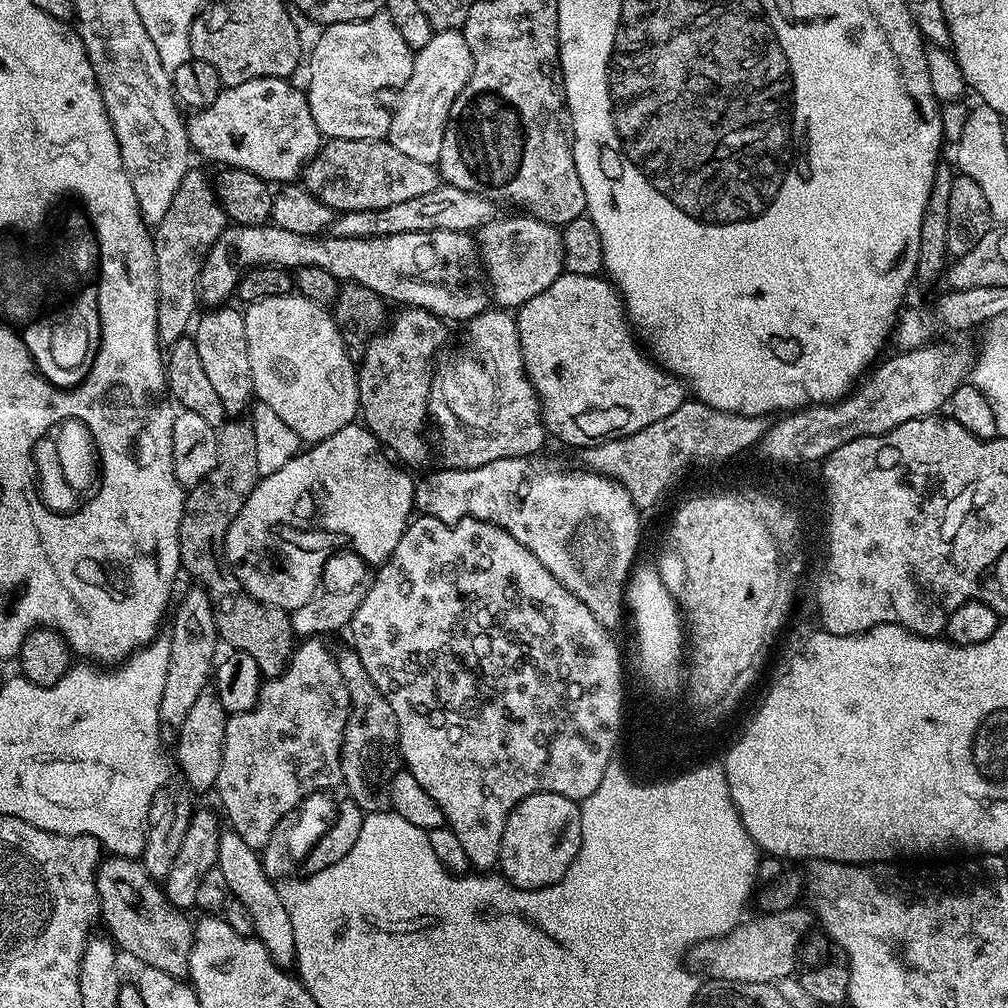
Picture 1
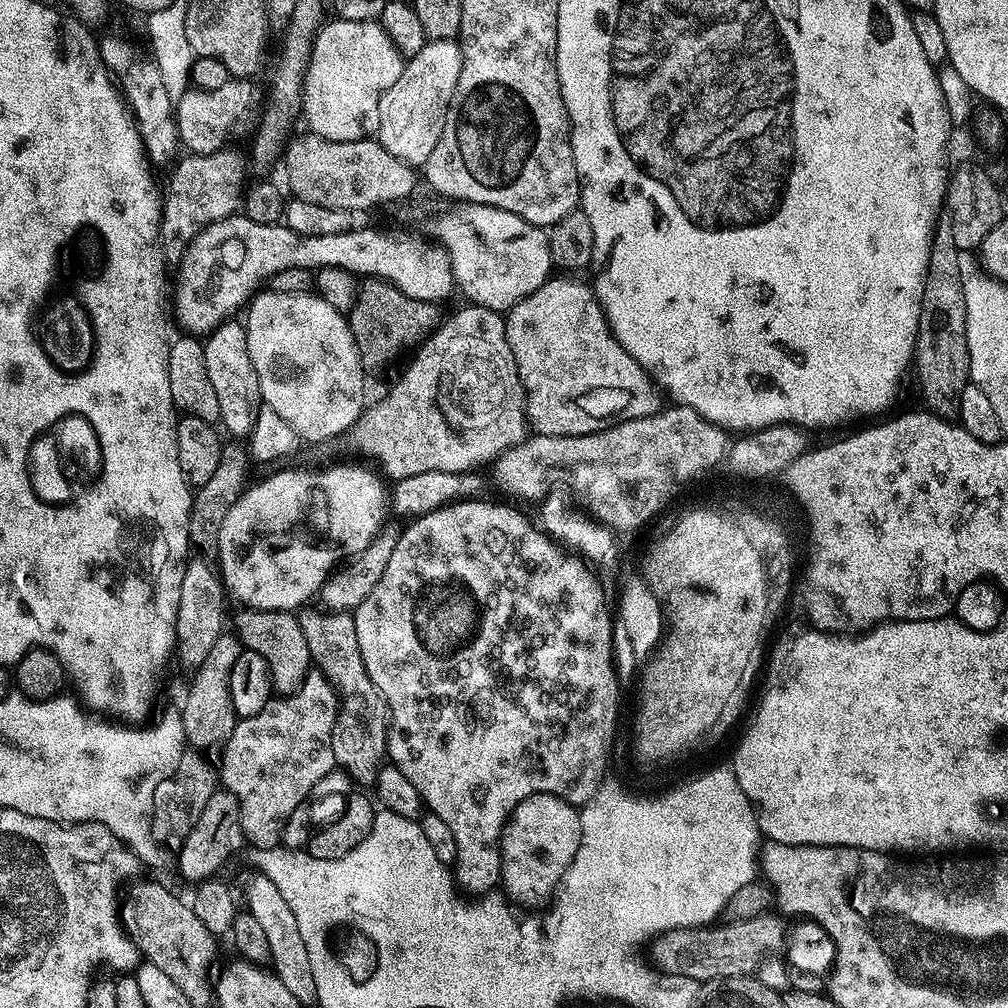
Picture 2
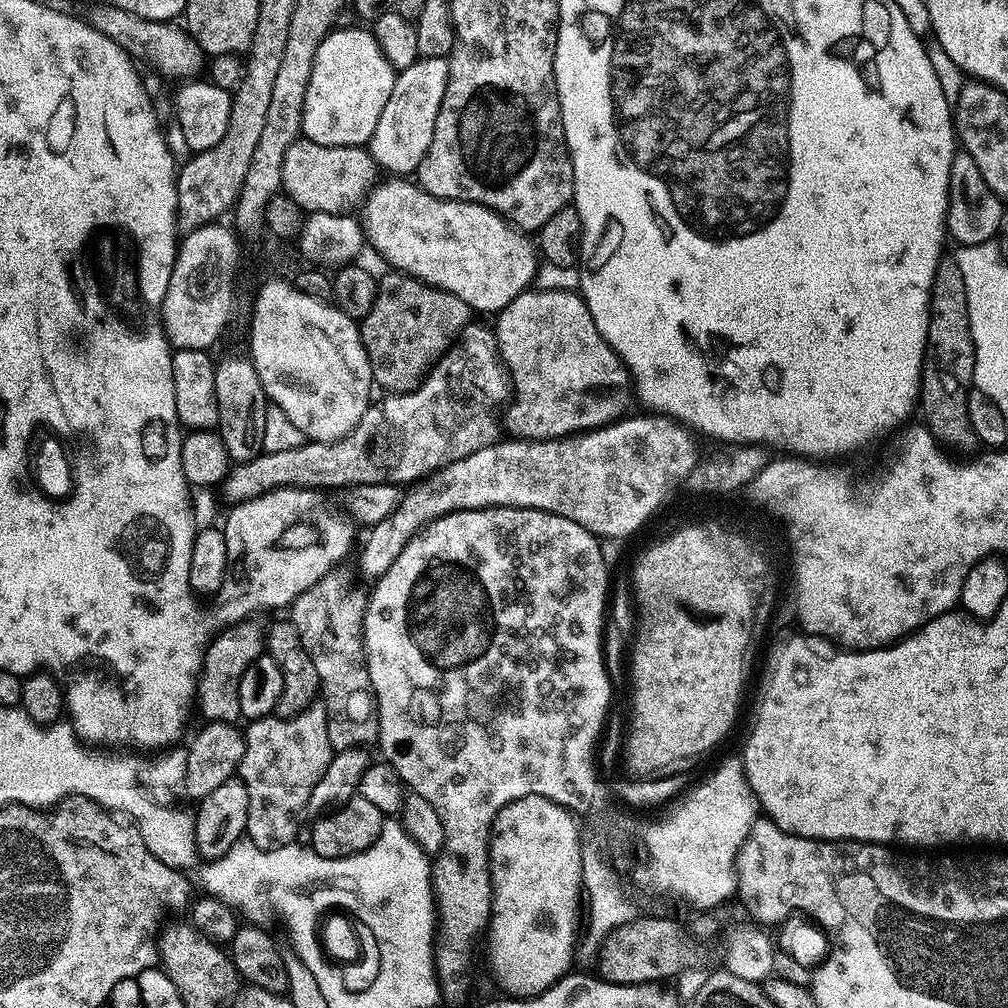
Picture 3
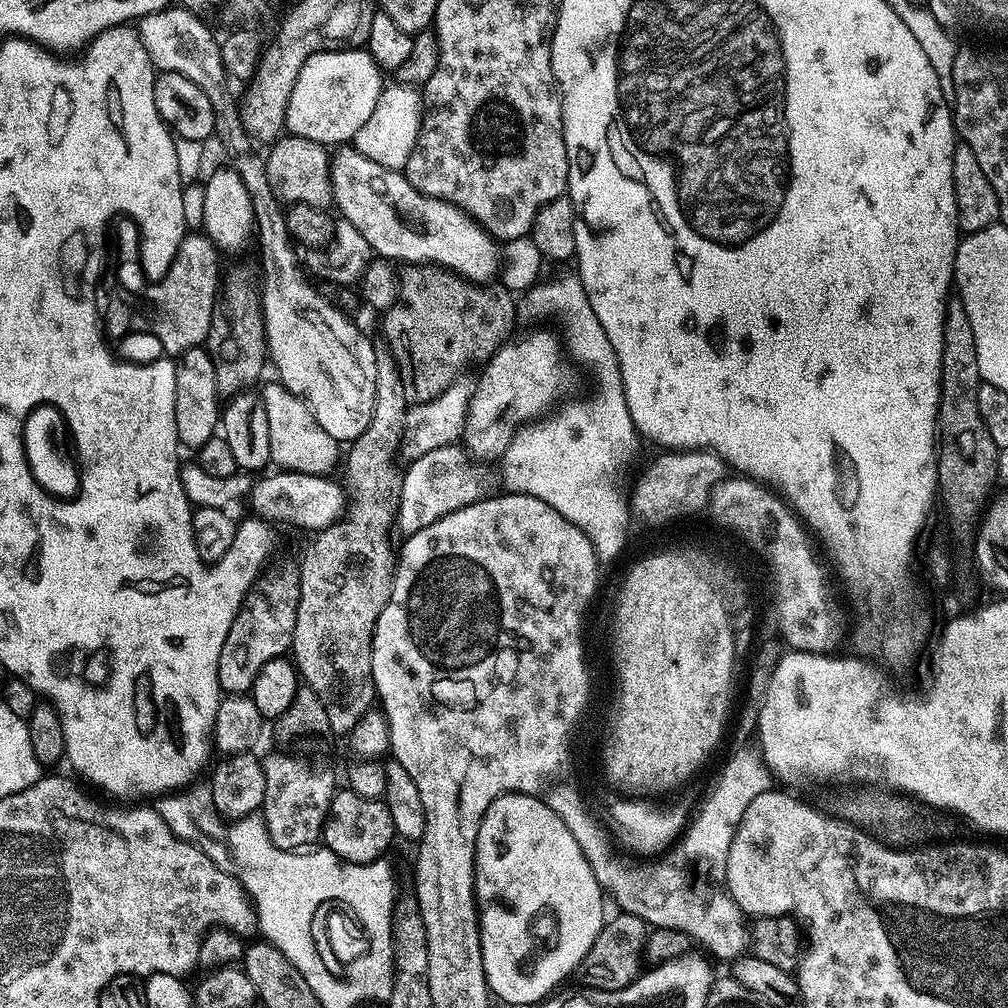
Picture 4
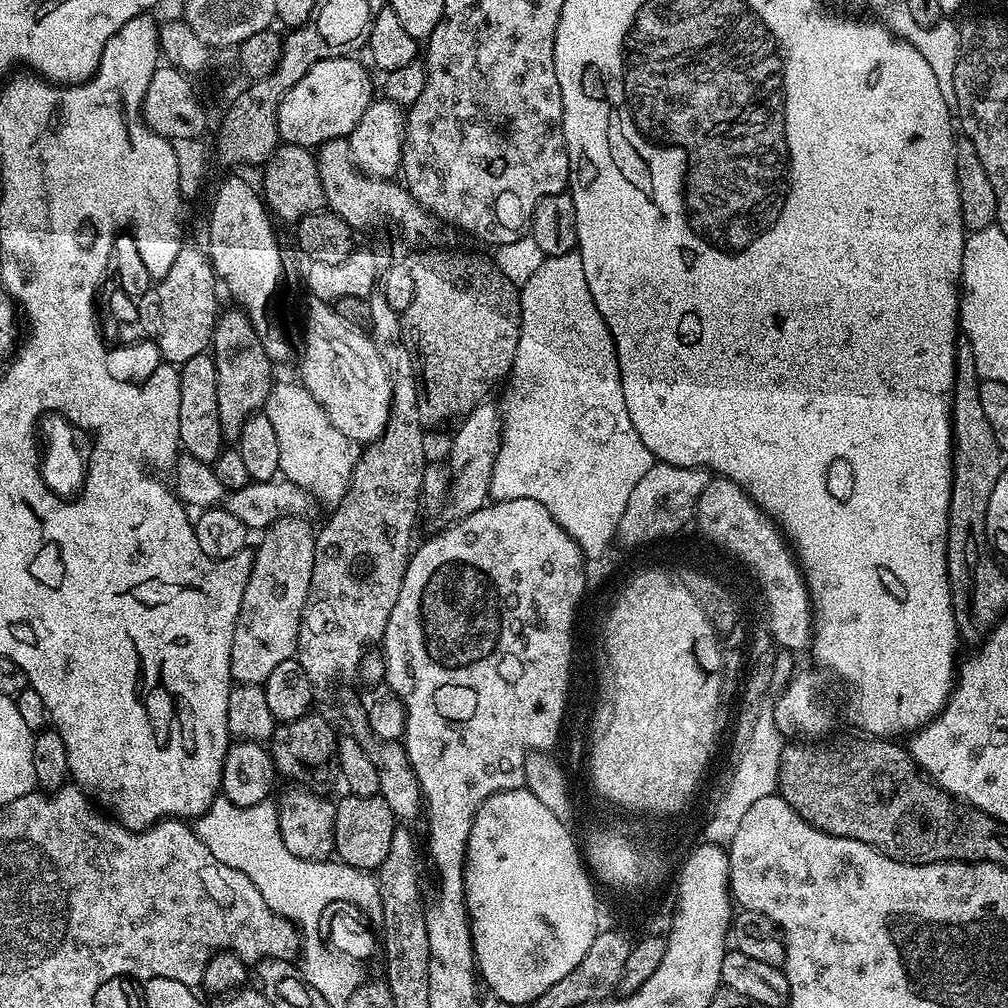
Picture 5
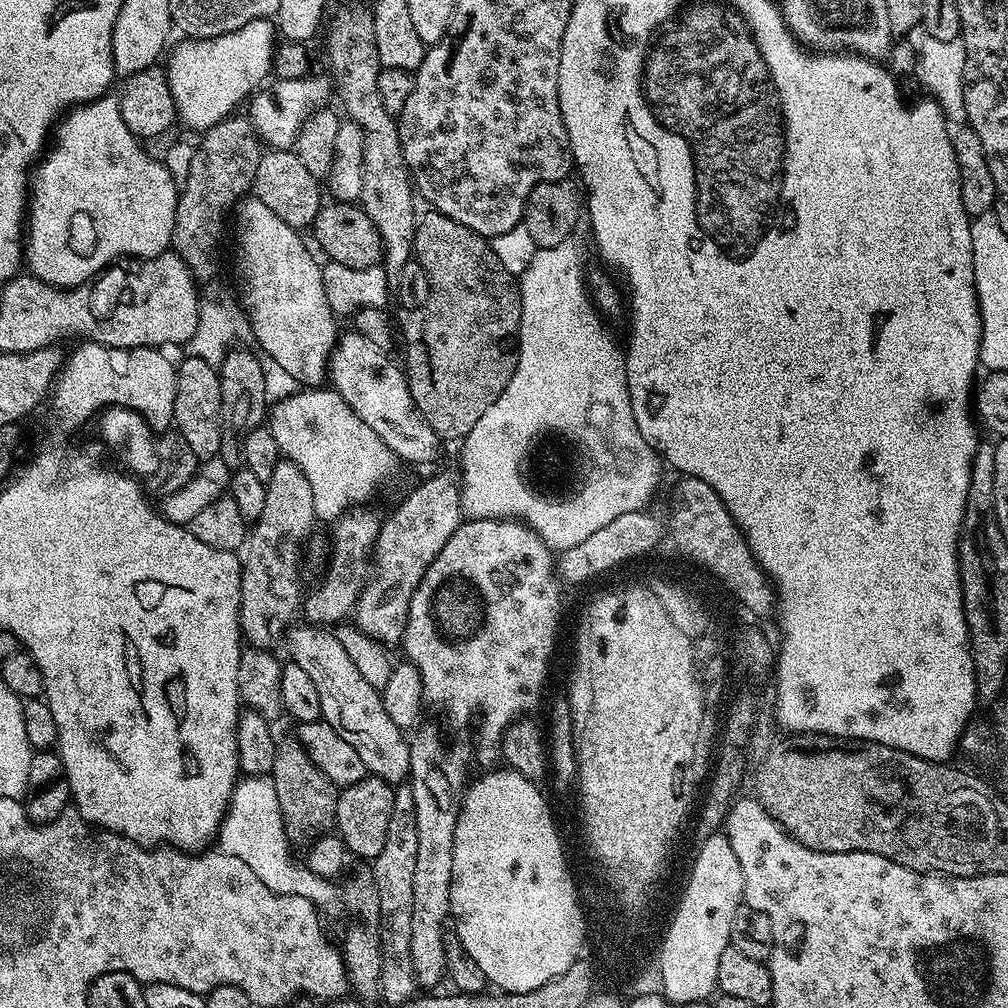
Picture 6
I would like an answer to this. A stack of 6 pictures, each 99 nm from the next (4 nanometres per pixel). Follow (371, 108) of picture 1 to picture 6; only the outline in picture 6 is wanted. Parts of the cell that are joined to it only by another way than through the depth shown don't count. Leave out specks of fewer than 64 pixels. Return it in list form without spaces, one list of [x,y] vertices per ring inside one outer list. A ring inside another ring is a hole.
[[[312,74],[301,80],[277,79],[273,88],[265,87],[252,93],[246,104],[246,115],[252,121],[252,128],[256,131],[257,137],[269,149],[291,149],[296,143],[300,127],[308,121],[313,111],[328,104],[328,95],[333,95],[334,88],[329,77],[325,76]]]

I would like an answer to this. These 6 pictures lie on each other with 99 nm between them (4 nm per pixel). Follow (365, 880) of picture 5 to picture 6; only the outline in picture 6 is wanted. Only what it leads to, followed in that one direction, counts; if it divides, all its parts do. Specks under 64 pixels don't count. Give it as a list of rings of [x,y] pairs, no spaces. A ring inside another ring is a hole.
[[[271,775],[247,776],[241,779],[232,790],[232,801],[228,804],[228,813],[224,816],[224,821],[220,823],[218,833],[219,851],[230,854],[234,858],[242,858],[242,862],[246,862],[246,866],[250,866],[250,870],[254,870],[254,874],[258,874],[258,878],[262,878],[262,882],[266,887],[278,894],[301,896],[317,906],[330,903],[332,900],[332,887],[334,887],[333,881],[318,878],[306,866],[300,865],[299,868],[292,861],[292,852],[288,847],[290,847],[290,841],[284,829],[282,810],[278,806],[278,793],[274,790]]]

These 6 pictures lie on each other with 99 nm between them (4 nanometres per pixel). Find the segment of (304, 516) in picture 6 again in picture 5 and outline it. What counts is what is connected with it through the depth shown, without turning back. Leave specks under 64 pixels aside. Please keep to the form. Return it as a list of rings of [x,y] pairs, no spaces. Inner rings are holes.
[[[289,515],[279,517],[268,528],[264,529],[260,537],[260,545],[255,545],[254,555],[252,557],[252,569],[250,570],[250,578],[246,582],[246,590],[242,594],[242,606],[238,610],[238,618],[234,626],[234,638],[230,642],[230,674],[236,684],[258,684],[263,685],[266,678],[270,678],[271,671],[274,666],[279,666],[281,662],[293,659],[296,655],[296,643],[298,642],[298,630],[300,629],[300,619],[302,618],[302,610],[306,606],[306,594],[310,594],[310,574],[314,570],[314,546],[316,545],[316,537],[314,528],[307,524],[303,515]]]

